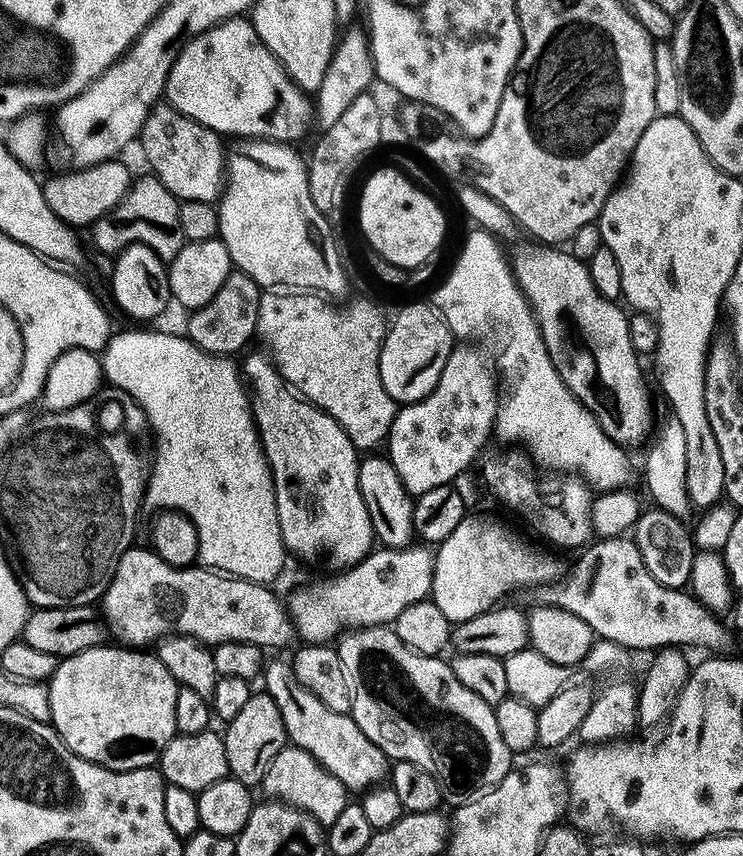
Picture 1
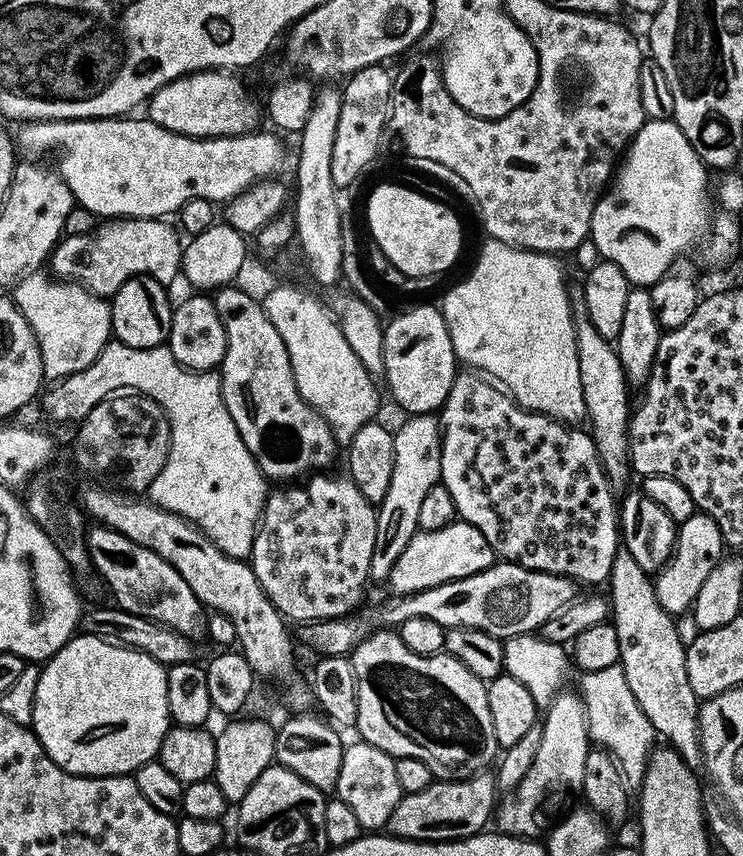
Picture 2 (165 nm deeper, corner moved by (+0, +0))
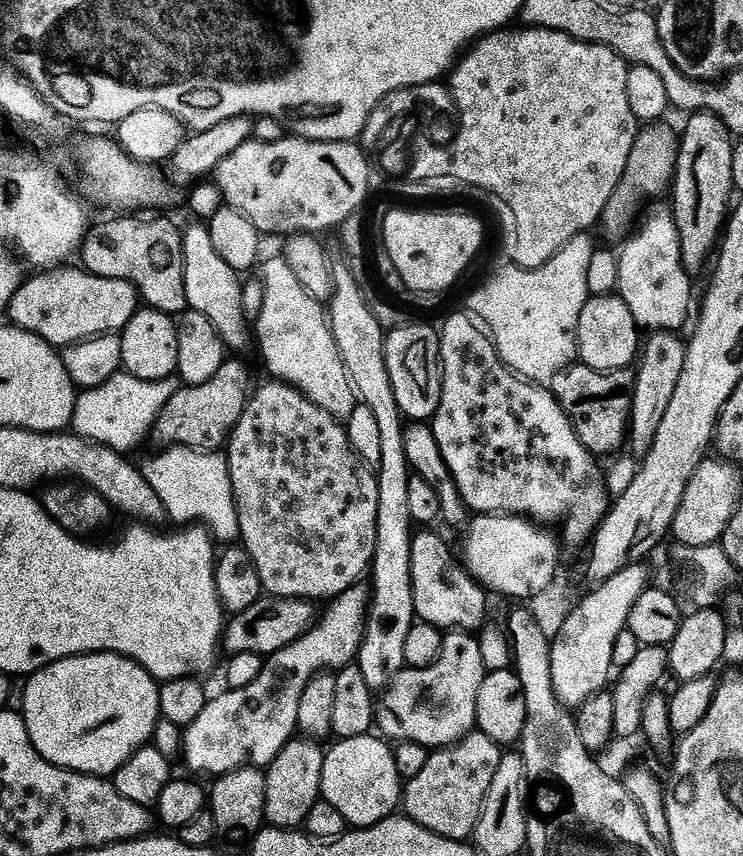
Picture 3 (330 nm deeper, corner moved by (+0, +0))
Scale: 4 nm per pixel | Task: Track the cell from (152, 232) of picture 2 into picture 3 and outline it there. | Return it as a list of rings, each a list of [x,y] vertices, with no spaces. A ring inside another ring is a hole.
[[[53,266],[47,270],[37,271],[36,276],[21,279],[18,290],[8,303],[7,319],[17,324],[22,330],[30,330],[38,334],[53,346],[77,344],[89,336],[100,336],[103,332],[119,333],[125,322],[136,313],[138,307],[137,288],[132,282],[114,277],[100,277],[90,273],[83,266]]]

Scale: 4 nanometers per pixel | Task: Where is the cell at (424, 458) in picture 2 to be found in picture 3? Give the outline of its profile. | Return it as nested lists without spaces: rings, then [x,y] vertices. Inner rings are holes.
[[[353,582],[347,585],[323,605],[324,613],[321,616],[319,613],[301,636],[263,657],[263,664],[252,682],[244,688],[223,690],[213,700],[212,697],[205,699],[198,718],[194,718],[194,722],[190,722],[182,732],[182,757],[184,756],[185,762],[196,772],[212,772],[211,774],[245,766],[267,766],[297,731],[298,698],[302,698],[306,682],[316,673],[342,668],[355,661],[364,637],[364,621],[369,603],[370,588],[367,583]]]

